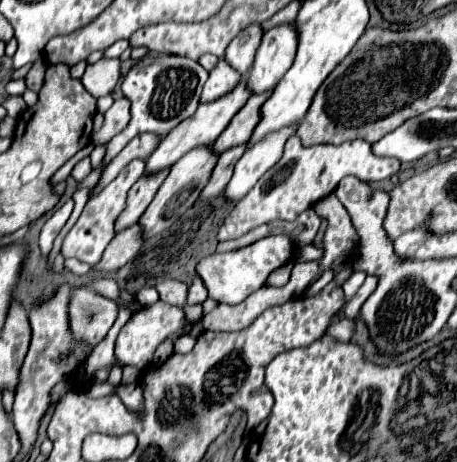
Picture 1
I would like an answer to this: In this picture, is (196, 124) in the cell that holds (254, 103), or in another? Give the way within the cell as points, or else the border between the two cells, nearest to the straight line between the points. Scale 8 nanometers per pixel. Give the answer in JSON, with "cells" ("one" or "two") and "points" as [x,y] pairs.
{"cells":"two","points":[[212,146],[219,138],[219,135],[225,131],[231,119],[245,106],[251,94]]}

